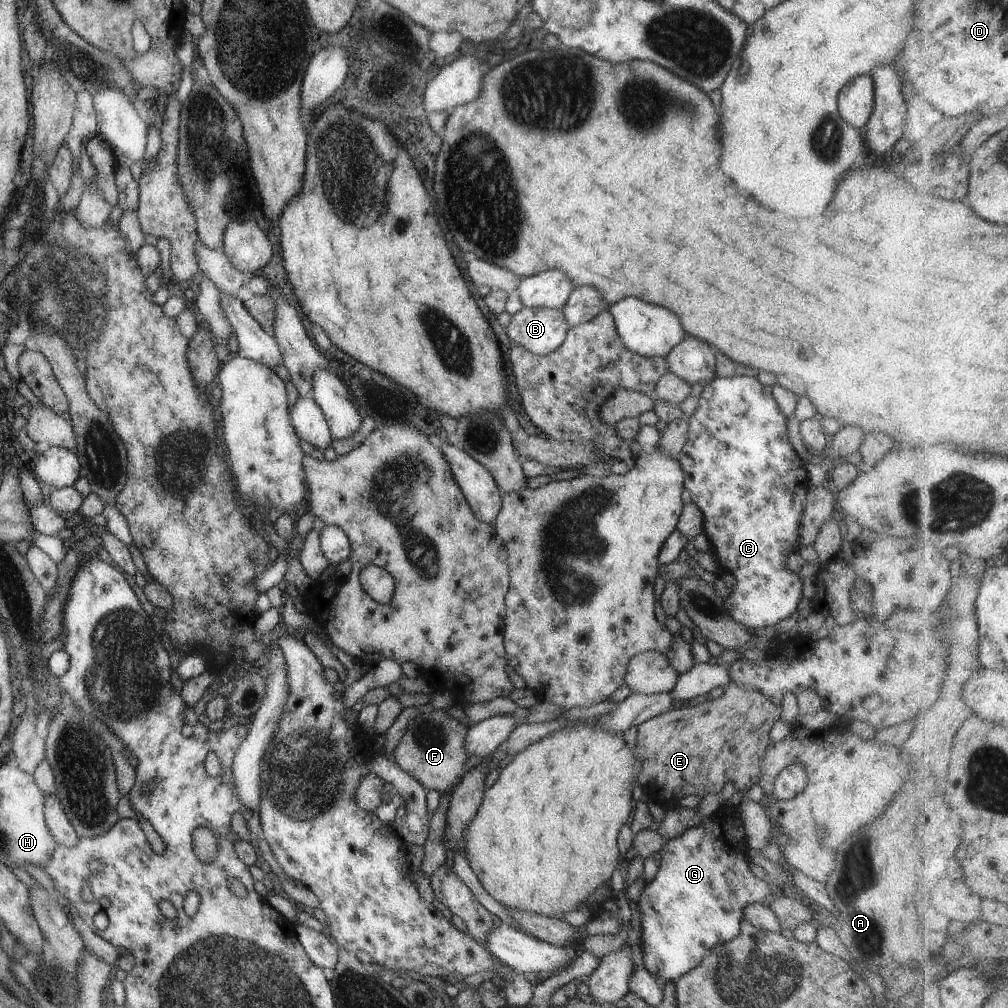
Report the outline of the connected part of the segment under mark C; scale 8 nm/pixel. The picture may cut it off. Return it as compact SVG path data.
M736 376L717 377L703 388L698 396L698 405L695 412L690 416L687 427L687 440L682 446L677 458L684 472L684 488L690 493L690 500L699 508L702 514L702 533L707 536L709 551L713 554L716 562L725 570L731 572L735 578L732 591L723 599L728 615L746 628L759 628L759 626L774 626L778 621L789 616L795 611L795 607L801 599L801 583L797 573L786 569L786 558L789 553L797 551L796 541L800 535L800 518L804 511L808 474L801 463L793 447L787 439L786 416L779 410L778 404L773 400L772 387L763 385L756 377Z

